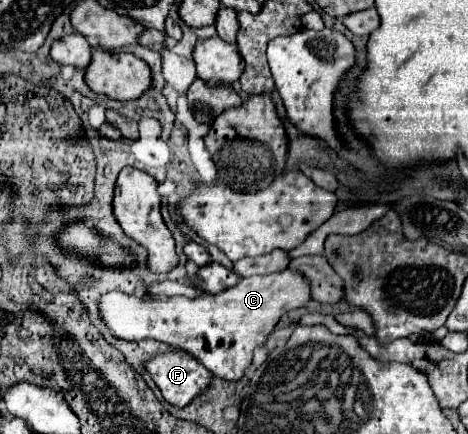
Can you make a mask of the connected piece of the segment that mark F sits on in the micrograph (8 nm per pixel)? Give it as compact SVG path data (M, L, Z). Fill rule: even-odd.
M169 351L161 357L149 359L143 363L143 369L161 389L163 399L179 409L203 395L213 381L213 373L183 351Z

